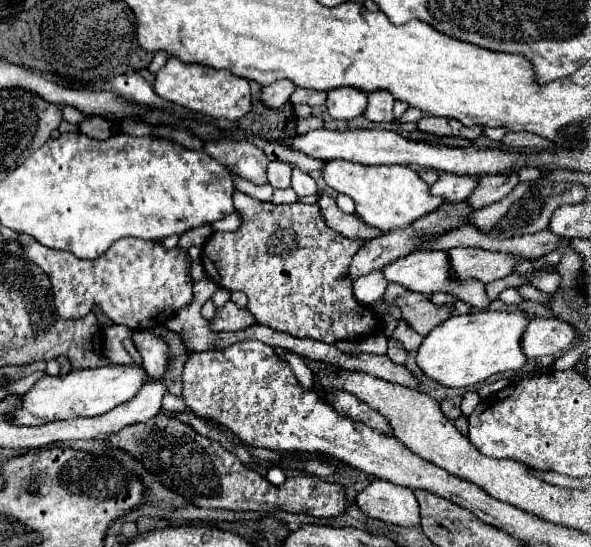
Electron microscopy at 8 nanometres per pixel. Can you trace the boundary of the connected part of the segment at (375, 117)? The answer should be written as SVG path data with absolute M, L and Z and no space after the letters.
M386 90L368 92L368 106L366 106L364 116L370 122L376 122L376 124L380 124L380 122L392 122L394 120L392 104L394 104L394 98L390 96L390 92L386 92Z

